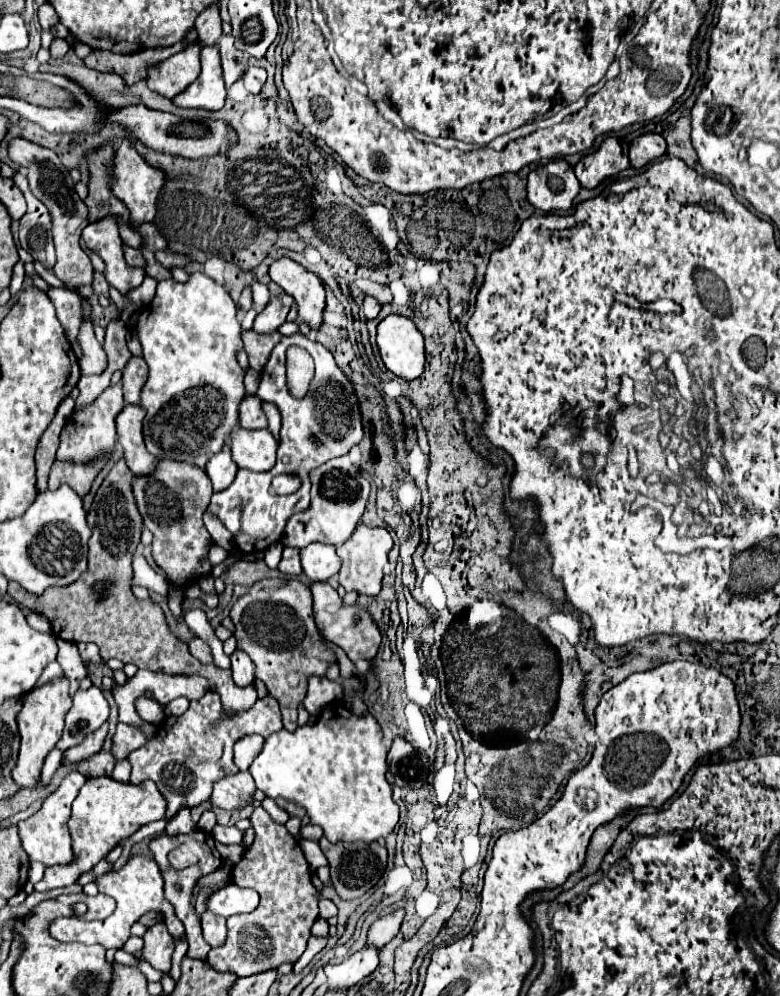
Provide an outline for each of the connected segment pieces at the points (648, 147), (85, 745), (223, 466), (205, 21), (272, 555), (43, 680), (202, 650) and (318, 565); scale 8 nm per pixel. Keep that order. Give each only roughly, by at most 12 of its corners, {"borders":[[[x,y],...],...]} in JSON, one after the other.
{"borders":[[[643,134],[629,148],[637,170],[663,154],[661,134]],[[109,724],[65,752],[63,762],[79,762],[99,752]],[[225,444],[205,466],[213,492],[231,486],[237,466]],[[219,2],[207,6],[195,22],[201,44],[221,38]],[[275,542],[263,554],[269,568],[277,568],[283,544]],[[51,662],[39,676],[35,688],[62,676],[59,662]],[[201,638],[189,642],[189,650],[199,662],[213,662],[211,648]],[[309,544],[301,550],[303,572],[325,582],[341,568],[335,546]]]}

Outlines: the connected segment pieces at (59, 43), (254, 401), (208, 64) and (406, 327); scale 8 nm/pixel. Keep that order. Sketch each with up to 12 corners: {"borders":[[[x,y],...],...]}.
{"borders":[[[53,40],[49,52],[57,60],[71,48],[67,40]],[[257,396],[239,406],[241,428],[267,428],[267,418]],[[217,46],[201,48],[199,78],[173,102],[221,110],[223,70]],[[397,314],[377,326],[387,370],[415,380],[423,374],[423,336]]]}

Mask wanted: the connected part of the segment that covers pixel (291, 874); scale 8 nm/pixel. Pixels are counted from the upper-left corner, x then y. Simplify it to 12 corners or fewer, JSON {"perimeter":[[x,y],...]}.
{"perimeter":[[257,806],[233,884],[251,914],[227,918],[217,972],[297,962],[319,916],[299,842]]}

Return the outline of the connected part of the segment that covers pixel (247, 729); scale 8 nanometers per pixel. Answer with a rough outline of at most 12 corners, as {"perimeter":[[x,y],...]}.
{"perimeter":[[209,690],[129,754],[165,818],[235,774],[233,744],[281,730],[275,698],[225,716]]}

